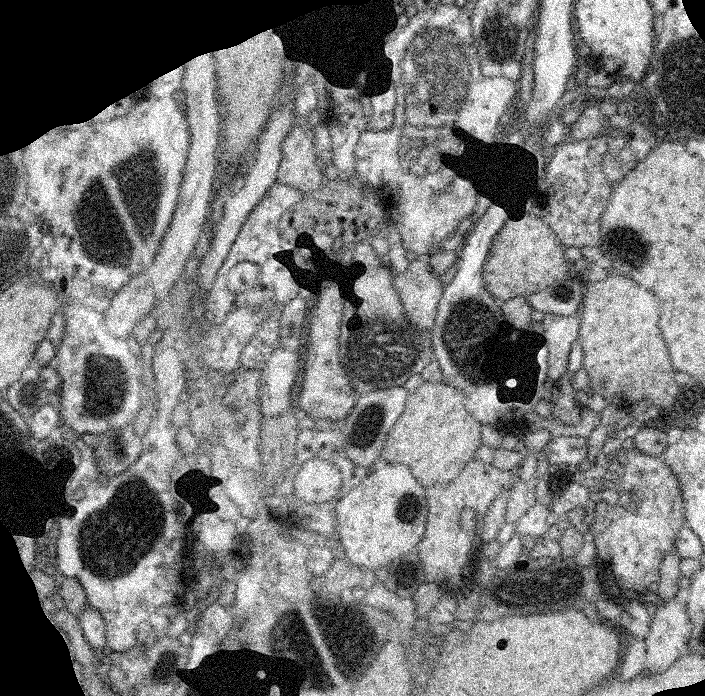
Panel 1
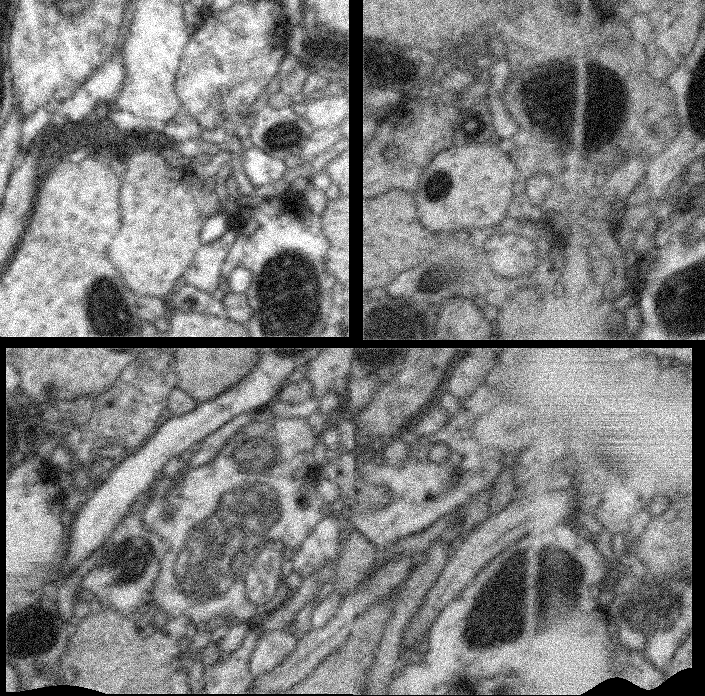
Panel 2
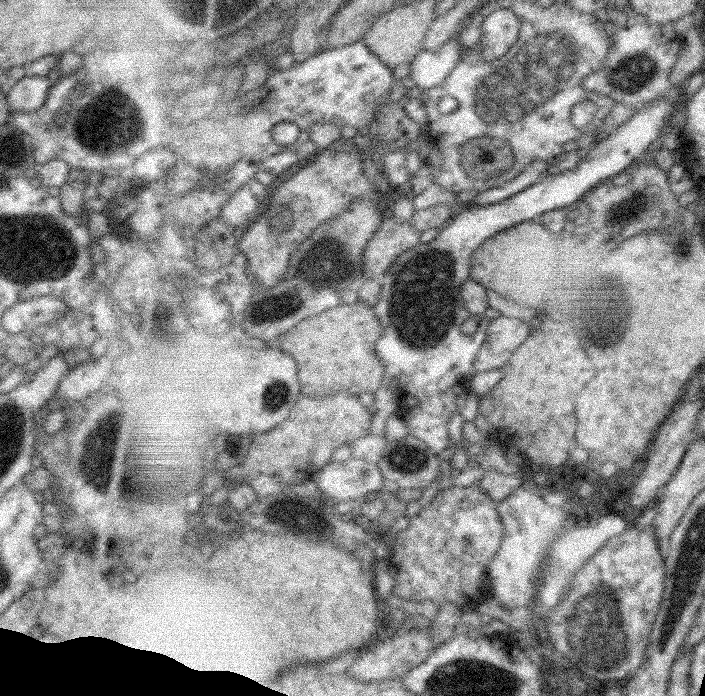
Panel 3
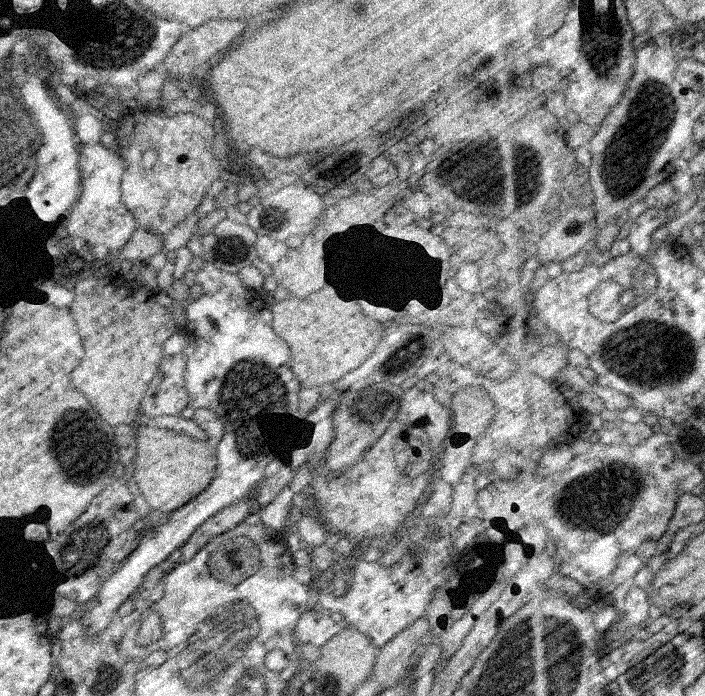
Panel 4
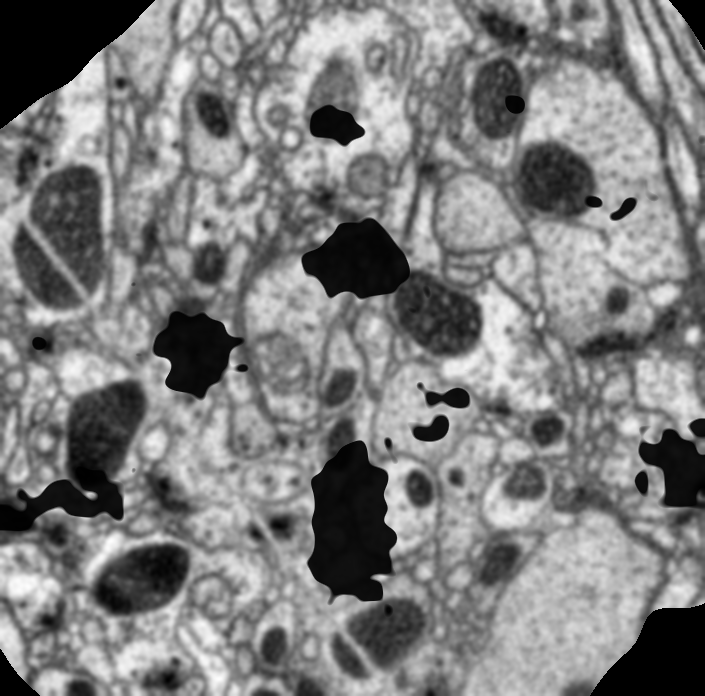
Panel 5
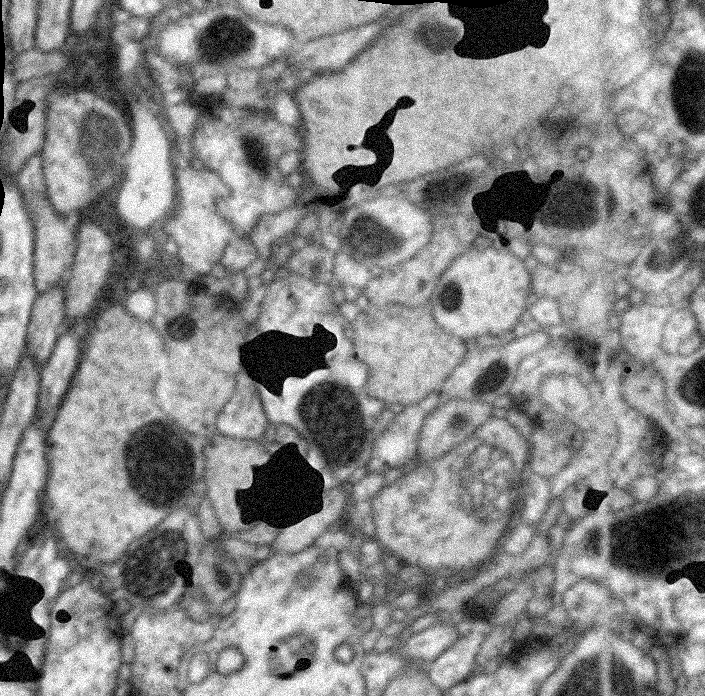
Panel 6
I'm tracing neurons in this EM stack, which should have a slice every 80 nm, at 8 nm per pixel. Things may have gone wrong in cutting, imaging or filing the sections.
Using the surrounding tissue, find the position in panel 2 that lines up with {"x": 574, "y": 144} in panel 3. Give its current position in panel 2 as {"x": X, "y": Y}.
{"x": 171, "y": 481}

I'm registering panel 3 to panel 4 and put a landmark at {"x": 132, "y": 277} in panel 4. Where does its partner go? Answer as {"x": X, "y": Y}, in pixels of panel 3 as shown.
{"x": 510, "y": 457}

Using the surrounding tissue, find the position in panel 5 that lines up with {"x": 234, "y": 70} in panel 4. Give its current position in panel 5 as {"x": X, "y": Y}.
{"x": 641, "y": 581}

